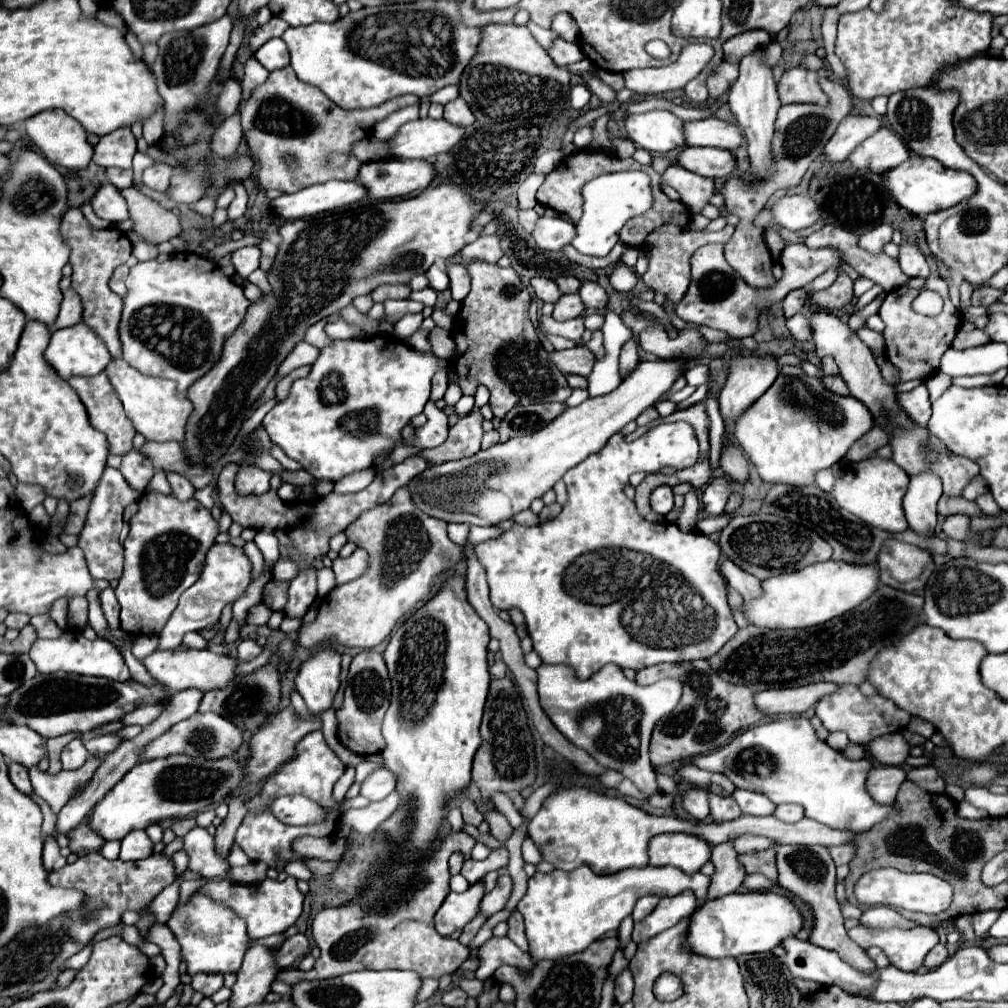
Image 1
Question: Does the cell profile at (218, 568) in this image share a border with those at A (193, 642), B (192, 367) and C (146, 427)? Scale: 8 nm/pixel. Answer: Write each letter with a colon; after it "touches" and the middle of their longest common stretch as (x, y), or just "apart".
A: touches (185, 634)
B: apart
C: apart

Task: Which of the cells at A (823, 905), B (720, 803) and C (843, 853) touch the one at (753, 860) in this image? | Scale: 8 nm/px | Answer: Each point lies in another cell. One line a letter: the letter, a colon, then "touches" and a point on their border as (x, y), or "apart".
A: touches (776, 863)
B: apart
C: apart

